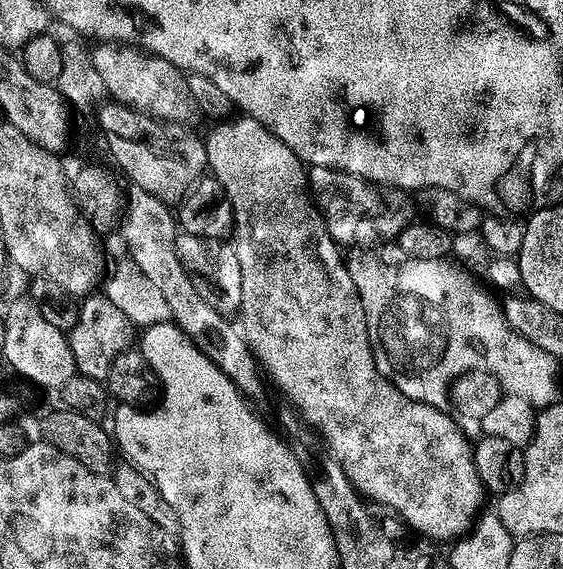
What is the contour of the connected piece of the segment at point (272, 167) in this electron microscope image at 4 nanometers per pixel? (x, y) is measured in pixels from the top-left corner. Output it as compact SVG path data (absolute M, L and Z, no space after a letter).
M233 115L228 119L218 120L214 125L217 126L203 137L205 160L208 172L225 188L225 199L231 203L233 208L231 244L239 255L239 276L243 278L239 325L245 334L249 349L252 350L268 378L270 375L274 383L281 388L282 393L289 400L286 402L292 408L297 409L301 416L325 438L325 444L333 452L334 459L341 464L347 479L351 479L351 483L356 486L359 493L371 501L372 499L378 501L381 505L390 505L415 532L422 533L425 537L434 537L435 540L446 541L446 543L458 537L464 537L473 528L473 523L477 520L479 510L482 508L480 505L483 490L479 475L475 471L473 445L465 438L464 431L448 417L445 409L436 409L433 405L410 401L378 373L377 364L373 358L373 348L369 342L367 319L363 315L363 303L355 291L355 283L351 283L346 258L341 258L342 250L327 231L327 223L317 209L312 193L309 192L309 175L305 162L299 159L299 155L295 155L295 151L291 151L291 147L287 147L287 143L271 135L271 131L267 131L263 123L259 123L253 117Z

